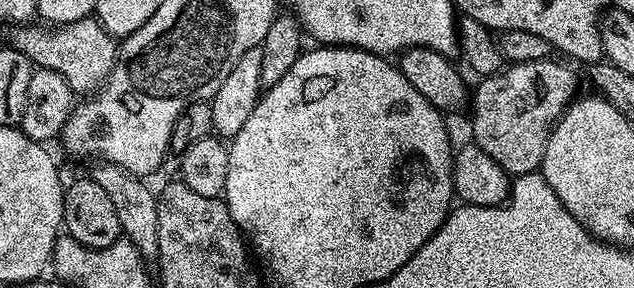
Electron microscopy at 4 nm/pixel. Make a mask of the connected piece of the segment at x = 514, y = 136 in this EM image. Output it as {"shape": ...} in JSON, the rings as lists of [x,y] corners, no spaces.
{"shape":[[[552,58],[508,63],[492,76],[482,77],[476,88],[474,85],[469,100],[474,144],[485,150],[485,154],[504,168],[508,176],[529,174],[533,166],[542,165],[543,150],[551,131],[576,99],[575,80],[576,72],[559,66]]]}

